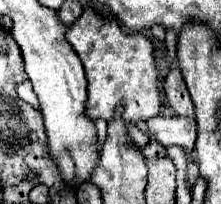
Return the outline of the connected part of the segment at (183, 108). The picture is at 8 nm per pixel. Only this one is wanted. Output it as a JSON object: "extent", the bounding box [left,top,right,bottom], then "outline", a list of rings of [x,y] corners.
{"extent":[163,68,193,116],"outline":[[[173,68],[167,74],[163,88],[165,88],[165,96],[167,96],[169,106],[173,108],[173,112],[177,116],[193,116],[193,102],[191,102],[189,90],[185,86],[185,80],[183,80],[179,68]]]}

